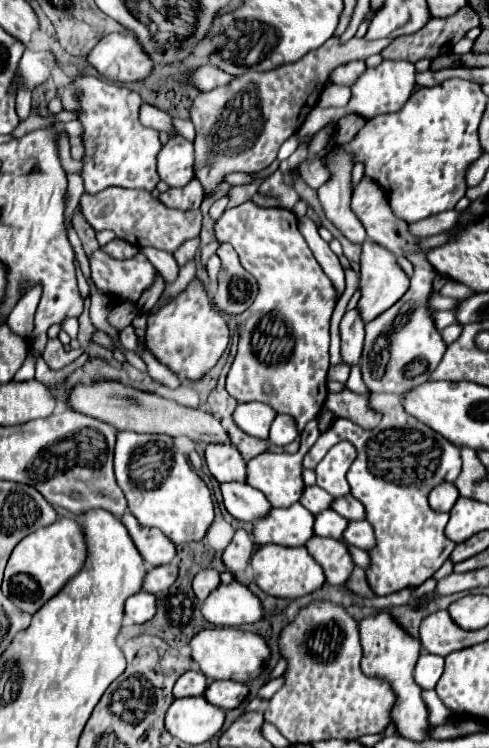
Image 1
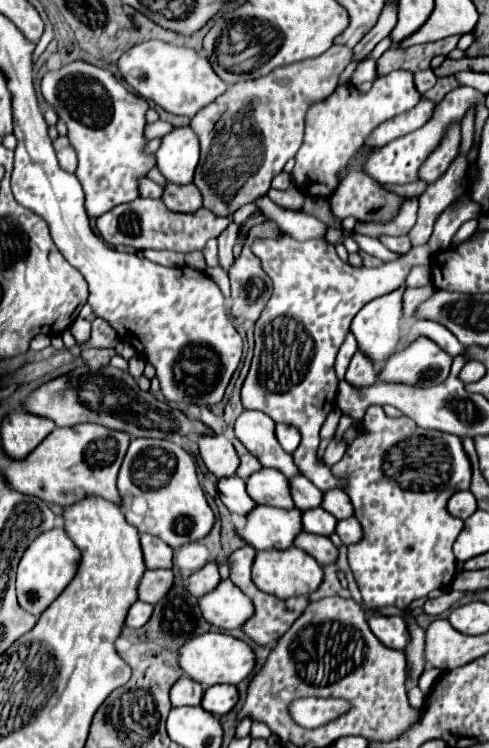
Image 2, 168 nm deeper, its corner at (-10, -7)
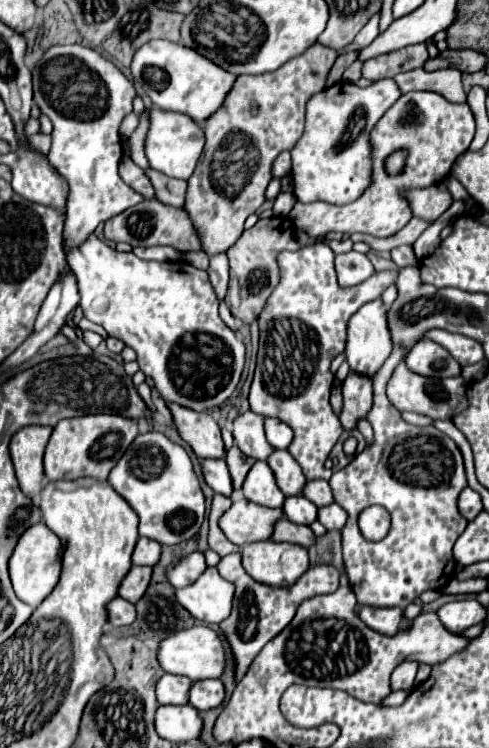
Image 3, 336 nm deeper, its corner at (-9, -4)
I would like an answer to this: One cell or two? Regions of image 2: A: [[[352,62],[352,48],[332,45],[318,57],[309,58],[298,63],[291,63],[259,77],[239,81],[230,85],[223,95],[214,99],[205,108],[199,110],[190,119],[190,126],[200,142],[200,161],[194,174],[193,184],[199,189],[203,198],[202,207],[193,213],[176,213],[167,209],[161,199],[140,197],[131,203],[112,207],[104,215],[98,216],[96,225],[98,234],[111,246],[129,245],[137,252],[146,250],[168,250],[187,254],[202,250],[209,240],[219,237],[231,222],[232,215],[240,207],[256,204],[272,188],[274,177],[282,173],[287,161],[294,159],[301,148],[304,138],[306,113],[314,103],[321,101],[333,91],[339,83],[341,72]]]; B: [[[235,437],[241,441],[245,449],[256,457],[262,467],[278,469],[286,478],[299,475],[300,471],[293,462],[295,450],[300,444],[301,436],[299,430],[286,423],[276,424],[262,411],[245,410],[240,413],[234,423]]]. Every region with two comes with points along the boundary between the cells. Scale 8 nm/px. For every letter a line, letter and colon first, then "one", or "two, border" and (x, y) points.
A: two, border (202, 207), (219, 216), (226, 216), (230, 219)
B: two, border (276, 424), (274, 426), (276, 441), (286, 452), (291, 454)

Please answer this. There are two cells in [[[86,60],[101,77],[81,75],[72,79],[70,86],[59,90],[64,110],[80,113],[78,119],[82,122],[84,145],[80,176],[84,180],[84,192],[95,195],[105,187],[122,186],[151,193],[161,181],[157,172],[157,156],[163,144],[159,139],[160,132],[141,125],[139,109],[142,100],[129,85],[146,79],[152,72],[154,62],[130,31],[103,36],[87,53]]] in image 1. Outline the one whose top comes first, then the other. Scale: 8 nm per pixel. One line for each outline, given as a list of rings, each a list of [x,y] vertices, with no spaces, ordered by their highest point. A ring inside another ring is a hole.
[[[130,31],[113,32],[103,36],[92,51],[87,53],[86,60],[101,75],[100,78],[127,85],[146,79],[154,67],[154,62],[139,45],[135,34]]]
[[[81,75],[72,79],[70,86],[59,90],[59,98],[64,105],[64,110],[75,110],[80,114],[78,119],[82,122],[82,143],[84,155],[82,155],[82,172],[80,176],[84,180],[84,192],[95,195],[108,186],[122,186],[128,189],[143,190],[151,193],[157,183],[161,181],[157,172],[157,156],[161,152],[163,144],[159,139],[159,133],[154,128],[141,125],[139,121],[139,109],[142,106],[141,97],[131,89],[131,86],[122,83],[113,83],[104,78],[91,75]]]

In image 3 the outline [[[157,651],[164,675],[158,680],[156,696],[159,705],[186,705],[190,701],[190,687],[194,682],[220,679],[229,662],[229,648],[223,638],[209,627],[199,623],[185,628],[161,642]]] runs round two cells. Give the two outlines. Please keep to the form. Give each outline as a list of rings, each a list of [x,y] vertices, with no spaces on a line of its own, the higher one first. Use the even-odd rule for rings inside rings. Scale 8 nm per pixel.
[[[199,623],[178,631],[162,641],[159,648],[158,660],[165,673],[186,676],[193,683],[207,679],[220,679],[229,662],[229,648],[224,644],[220,634],[214,632],[208,624]]]
[[[164,673],[156,686],[156,696],[159,705],[188,704],[192,684],[192,680],[186,676]]]

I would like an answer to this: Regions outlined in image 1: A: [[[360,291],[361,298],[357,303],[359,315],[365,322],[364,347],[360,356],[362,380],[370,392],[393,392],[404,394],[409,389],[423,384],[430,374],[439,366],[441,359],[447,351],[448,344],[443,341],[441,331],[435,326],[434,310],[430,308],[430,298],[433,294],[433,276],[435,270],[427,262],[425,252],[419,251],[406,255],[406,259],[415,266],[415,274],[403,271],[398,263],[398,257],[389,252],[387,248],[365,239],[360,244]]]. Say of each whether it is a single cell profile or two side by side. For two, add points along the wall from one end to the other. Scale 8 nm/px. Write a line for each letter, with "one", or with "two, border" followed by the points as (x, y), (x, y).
A: two, border (410, 275), (408, 288), (403, 295), (385, 311), (365, 323)

